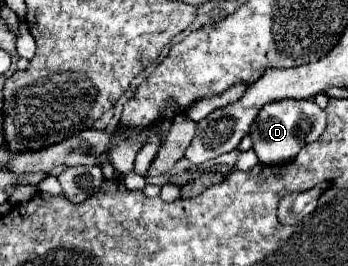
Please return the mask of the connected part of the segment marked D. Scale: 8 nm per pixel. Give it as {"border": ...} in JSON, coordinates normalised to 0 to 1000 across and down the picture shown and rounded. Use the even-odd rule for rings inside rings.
{"border":[[[891,372],[782,380],[747,410],[741,440],[718,477],[724,560],[736,568],[741,605],[759,620],[833,613],[833,598],[845,598],[874,545],[902,538],[931,500],[931,485],[937,485],[937,425],[902,380]]]}

